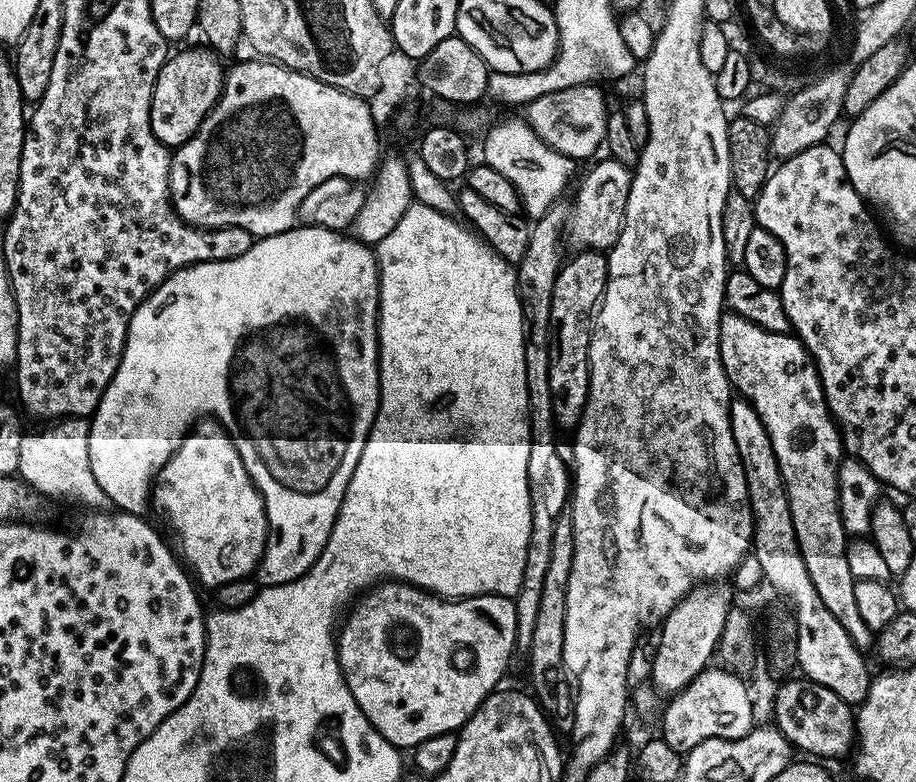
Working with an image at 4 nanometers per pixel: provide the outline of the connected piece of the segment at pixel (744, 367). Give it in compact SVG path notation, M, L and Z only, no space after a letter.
M725 311L720 317L720 361L729 385L735 391L737 388L740 391L737 393L751 402L758 418L762 418L762 426L766 426L766 434L770 434L770 446L774 446L774 454L778 458L790 502L790 514L794 518L794 534L798 534L802 562L806 562L806 570L810 573L810 582L814 582L814 590L818 590L826 610L830 610L830 614L834 614L834 618L842 622L842 630L850 634L854 646L861 650L871 649L874 633L870 626L866 626L866 622L862 622L862 614L858 614L858 605L854 599L854 586L857 581L850 574L850 565L846 563L850 536L845 532L840 517L838 474L840 461L846 456L844 441L840 438L840 425L828 408L820 375L811 354L794 334L762 330L762 326Z

